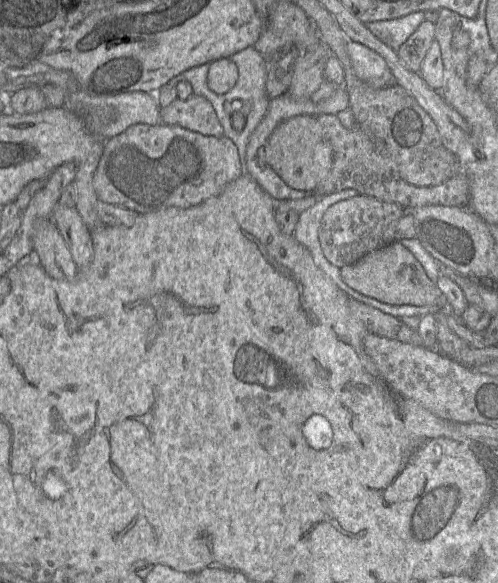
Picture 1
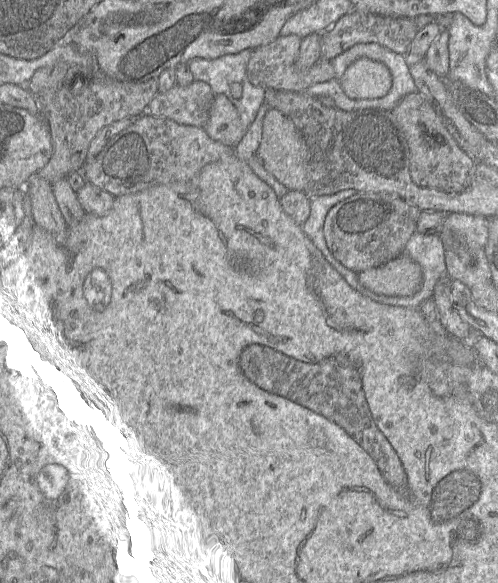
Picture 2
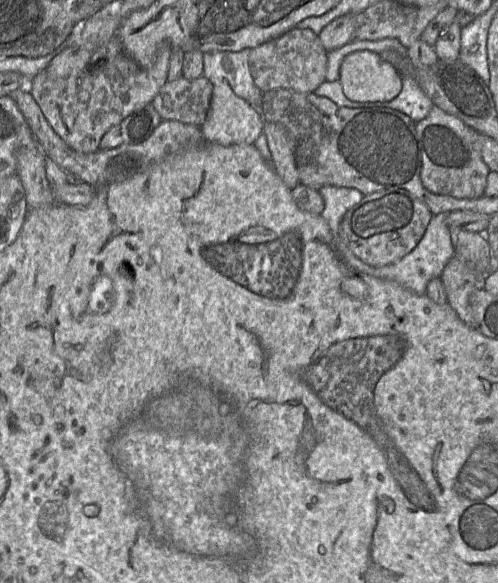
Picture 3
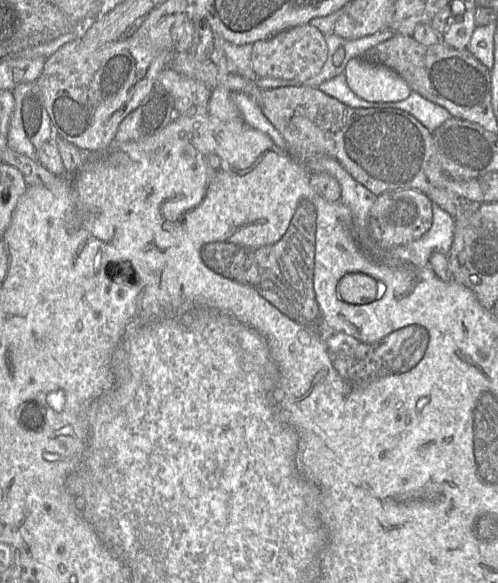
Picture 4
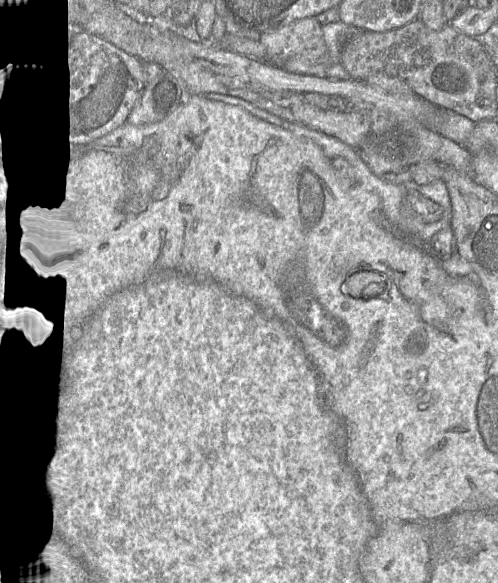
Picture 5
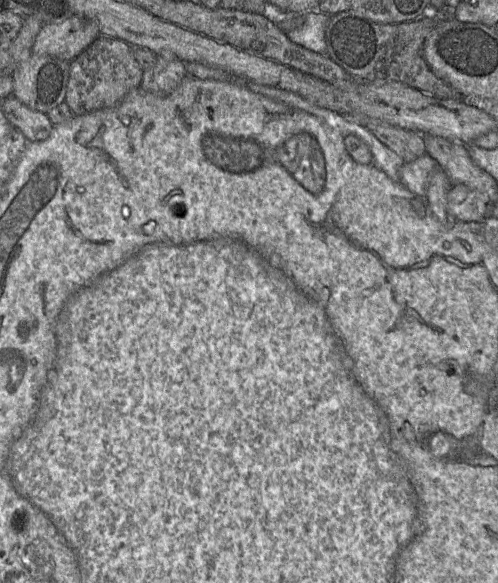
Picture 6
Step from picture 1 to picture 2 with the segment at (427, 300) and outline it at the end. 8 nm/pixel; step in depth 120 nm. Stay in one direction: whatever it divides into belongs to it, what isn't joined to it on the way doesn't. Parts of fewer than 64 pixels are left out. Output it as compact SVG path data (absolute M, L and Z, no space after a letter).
M401 254L383 265L359 272L358 281L376 294L408 297L420 290L423 273L418 263Z

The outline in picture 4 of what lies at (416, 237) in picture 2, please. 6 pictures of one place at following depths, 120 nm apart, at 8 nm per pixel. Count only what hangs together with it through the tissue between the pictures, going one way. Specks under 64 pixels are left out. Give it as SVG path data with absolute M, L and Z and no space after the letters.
M432 203L432 210L432 225L421 238L390 250L394 259L375 259L391 264L408 261L415 268L424 268L434 253L448 255L454 240L454 219L436 203Z

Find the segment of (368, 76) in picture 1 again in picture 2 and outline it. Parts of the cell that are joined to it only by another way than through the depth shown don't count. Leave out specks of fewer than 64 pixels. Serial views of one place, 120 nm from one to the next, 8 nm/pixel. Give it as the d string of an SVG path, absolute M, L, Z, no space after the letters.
M376 43L356 44L351 48L349 48L348 50L341 53L340 55L336 56L334 59L332 59L331 63L334 68L335 78L337 80L340 80L344 75L345 71L347 70L348 66L360 58L368 58L373 61L377 61L384 64L389 69L392 76L391 89L384 97L376 98L376 99L355 100L348 98L346 95L341 96L341 102L339 102L339 106L337 106L337 108L344 111L357 111L357 110L365 110L365 109L391 111L399 104L399 102L406 95L417 91L415 82L410 72L410 68L406 62L405 55L395 53Z

